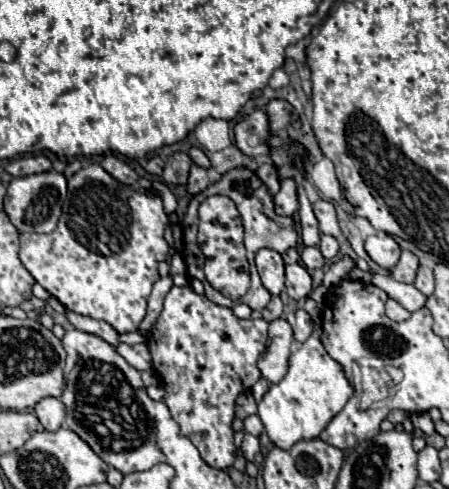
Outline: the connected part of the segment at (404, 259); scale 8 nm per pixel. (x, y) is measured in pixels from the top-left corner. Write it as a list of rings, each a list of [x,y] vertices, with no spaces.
[[[402,250],[402,256],[400,256],[398,264],[390,270],[390,276],[398,282],[412,284],[416,270],[418,270],[418,258],[410,250]]]

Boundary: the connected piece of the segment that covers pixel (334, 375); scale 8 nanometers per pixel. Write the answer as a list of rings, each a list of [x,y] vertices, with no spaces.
[[[316,328],[312,336],[292,352],[288,374],[278,384],[270,384],[268,392],[258,402],[258,416],[266,434],[282,450],[290,450],[290,446],[300,440],[318,438],[320,432],[328,426],[330,418],[342,410],[354,392],[342,366],[324,350],[320,332],[322,330]]]

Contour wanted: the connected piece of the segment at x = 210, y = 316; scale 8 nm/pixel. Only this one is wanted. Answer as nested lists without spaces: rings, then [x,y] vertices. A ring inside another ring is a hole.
[[[172,286],[164,310],[146,338],[154,370],[166,392],[164,402],[180,424],[180,434],[190,438],[200,456],[214,468],[226,470],[236,458],[232,430],[236,398],[262,376],[256,362],[264,354],[266,342],[266,320],[238,320],[230,308],[198,296],[190,286]]]

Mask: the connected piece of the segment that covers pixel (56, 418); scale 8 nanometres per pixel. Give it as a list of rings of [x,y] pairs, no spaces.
[[[44,398],[36,404],[34,410],[42,428],[48,432],[56,432],[64,424],[66,412],[64,412],[64,404],[58,398]]]

